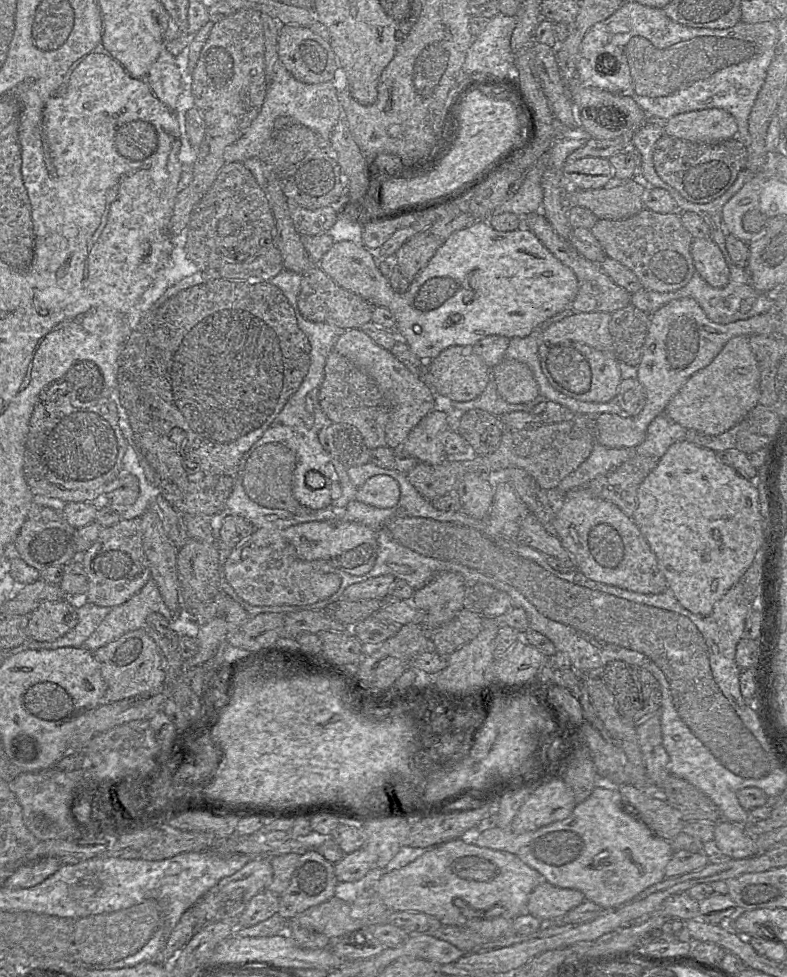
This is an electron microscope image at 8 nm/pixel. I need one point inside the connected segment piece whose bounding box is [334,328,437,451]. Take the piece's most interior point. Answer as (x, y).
(411, 400)

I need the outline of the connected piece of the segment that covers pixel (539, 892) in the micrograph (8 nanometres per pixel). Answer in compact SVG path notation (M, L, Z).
M542 881L530 893L526 913L544 923L553 923L585 900L584 894L579 890L559 888Z

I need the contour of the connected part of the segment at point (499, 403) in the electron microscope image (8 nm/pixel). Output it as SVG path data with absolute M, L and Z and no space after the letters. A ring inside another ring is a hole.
M490 380L486 389L476 399L468 402L455 402L452 401L454 409L467 412L474 409L484 410L490 414L501 417L507 413L514 411L526 412L530 408L533 409L537 401L524 403L524 404L510 404L506 402L498 393L496 384Z

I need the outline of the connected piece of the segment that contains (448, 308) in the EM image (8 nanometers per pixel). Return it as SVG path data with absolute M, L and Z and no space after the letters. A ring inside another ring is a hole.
M476 222L453 233L404 293L392 289L389 280L379 271L374 253L353 242L335 243L318 265L340 287L376 307L388 308L396 320L396 331L393 332L422 360L433 360L453 346L473 346L492 335L509 339L527 337L543 321L569 308L578 291L574 272L562 264L530 230L500 232L489 222Z

